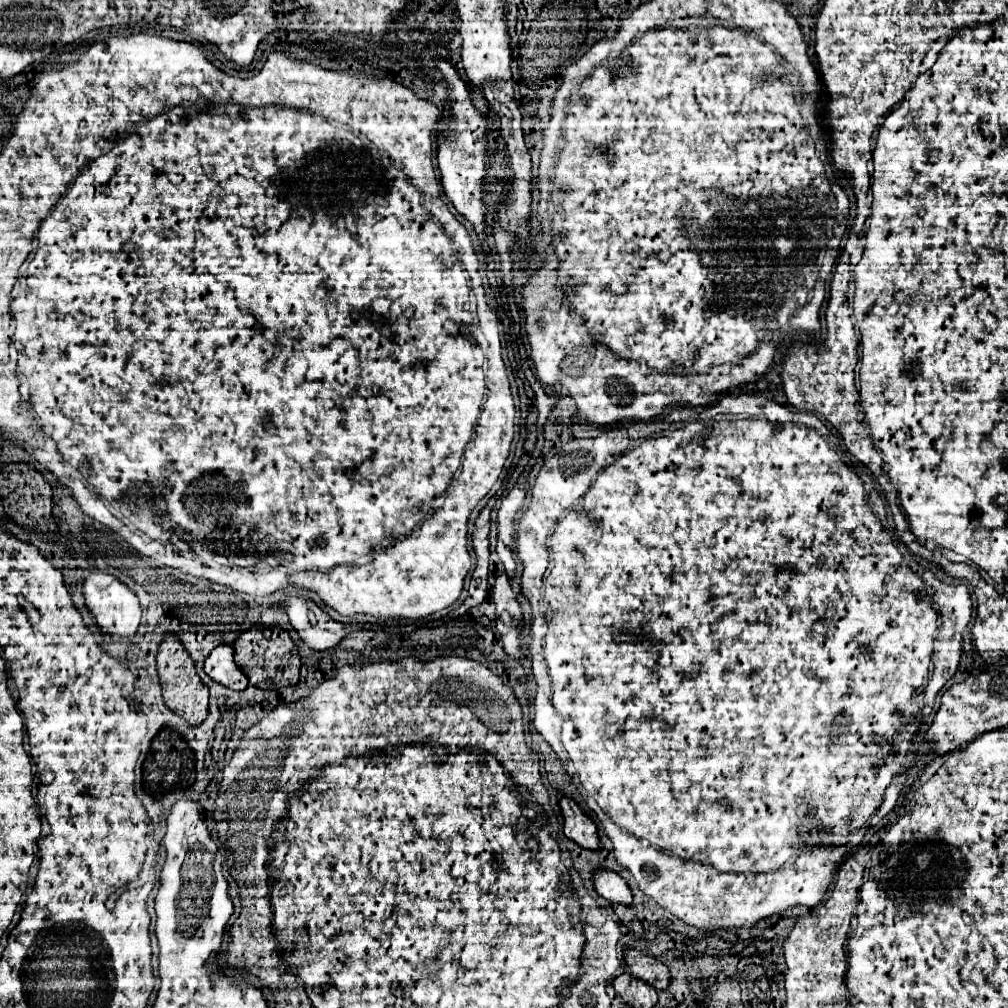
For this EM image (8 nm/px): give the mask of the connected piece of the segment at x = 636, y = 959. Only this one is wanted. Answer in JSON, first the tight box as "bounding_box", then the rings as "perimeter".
{"bounding_box":[624,949,670,991],"perimeter":[[[626,949],[624,961],[634,979],[640,979],[640,981],[652,985],[656,991],[664,991],[668,987],[668,983],[670,983],[668,967],[664,963],[660,963],[658,959],[646,957],[642,951],[636,951],[636,949]]]}

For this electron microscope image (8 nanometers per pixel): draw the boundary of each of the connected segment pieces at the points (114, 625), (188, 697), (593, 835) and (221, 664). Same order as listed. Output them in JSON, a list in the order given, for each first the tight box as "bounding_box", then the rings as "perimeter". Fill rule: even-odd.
[{"bounding_box":[84,573,140,637],"perimeter":[[[92,573],[90,579],[86,579],[84,583],[84,603],[104,635],[130,637],[138,631],[138,623],[140,623],[138,597],[124,583],[120,583],[114,575]]]},{"bounding_box":[158,635,208,727],"perimeter":[[[166,635],[158,649],[158,677],[162,685],[162,697],[168,709],[178,713],[188,721],[190,727],[200,725],[208,717],[208,687],[196,675],[190,655],[184,651],[184,645],[176,639],[176,635]]]},{"bounding_box":[560,797,600,851],"perimeter":[[[562,797],[560,807],[562,807],[564,819],[566,819],[564,821],[564,835],[568,839],[572,839],[574,843],[578,843],[580,847],[584,847],[584,849],[598,851],[600,849],[600,839],[598,839],[594,821],[570,797]]]},{"bounding_box":[204,645,248,691],"perimeter":[[[224,645],[224,647],[216,647],[216,651],[212,651],[204,663],[204,673],[232,689],[232,691],[244,691],[248,687],[248,679],[244,679],[244,673],[240,669],[236,669],[236,663],[232,659],[232,647]]]}]

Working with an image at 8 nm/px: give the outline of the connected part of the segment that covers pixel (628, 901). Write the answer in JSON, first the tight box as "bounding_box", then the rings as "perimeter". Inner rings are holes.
{"bounding_box":[594,869,632,905],"perimeter":[[[606,869],[596,871],[594,875],[594,887],[600,897],[604,897],[610,903],[622,903],[622,905],[632,905],[632,893],[626,885],[626,881]]]}

